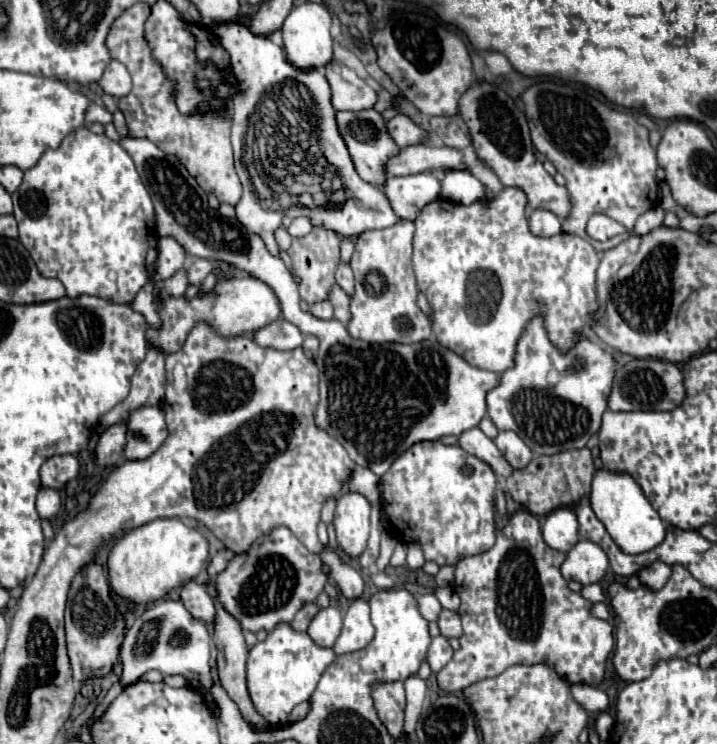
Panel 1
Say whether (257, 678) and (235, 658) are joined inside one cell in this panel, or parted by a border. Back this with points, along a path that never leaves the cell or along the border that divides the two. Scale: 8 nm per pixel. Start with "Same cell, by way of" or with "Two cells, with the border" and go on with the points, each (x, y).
Two cells, with the border (249, 649), (247, 659), (247, 687), (249, 695), (256, 710), (270, 723), (271, 727)

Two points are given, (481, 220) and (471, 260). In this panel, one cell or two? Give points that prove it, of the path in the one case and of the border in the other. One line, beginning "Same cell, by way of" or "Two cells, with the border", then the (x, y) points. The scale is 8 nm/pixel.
Same cell, by way of (474, 235), (485, 248)

